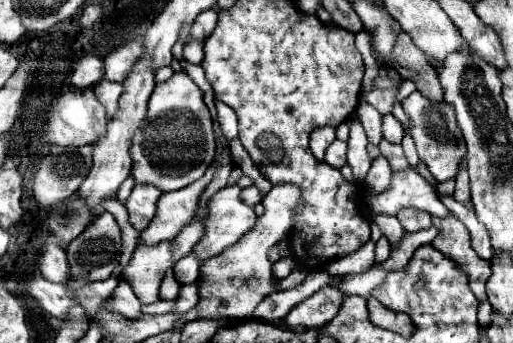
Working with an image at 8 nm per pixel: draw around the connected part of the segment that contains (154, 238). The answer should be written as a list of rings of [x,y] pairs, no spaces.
[[[217,163],[209,167],[207,175],[199,179],[197,183],[191,183],[185,189],[173,191],[173,193],[163,193],[157,201],[157,213],[151,219],[149,227],[141,231],[139,243],[141,245],[157,245],[161,241],[175,239],[175,235],[181,231],[181,227],[195,215],[199,195],[203,193],[205,185],[213,179],[217,171]]]

